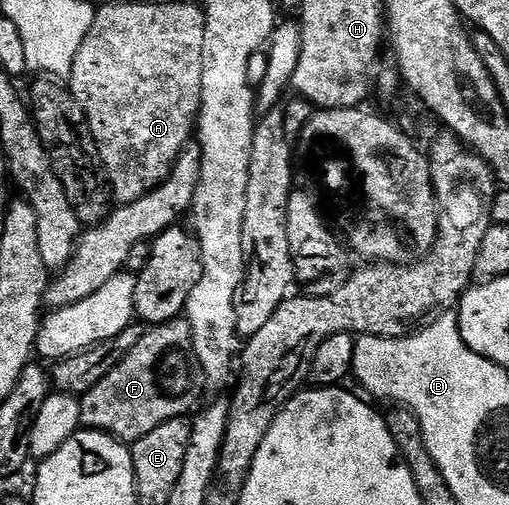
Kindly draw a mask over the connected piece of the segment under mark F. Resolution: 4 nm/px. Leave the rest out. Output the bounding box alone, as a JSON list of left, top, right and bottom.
[79,316,205,444]

